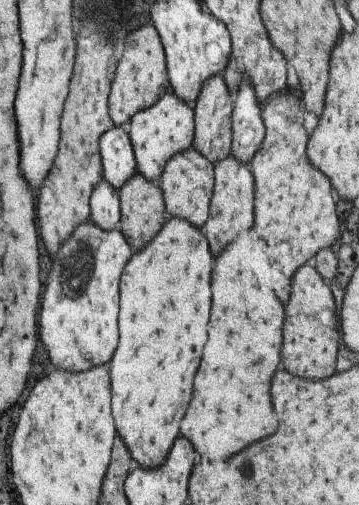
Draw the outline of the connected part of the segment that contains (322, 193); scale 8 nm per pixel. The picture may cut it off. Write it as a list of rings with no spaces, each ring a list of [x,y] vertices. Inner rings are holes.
[[[287,91],[279,92],[261,104],[260,117],[264,126],[263,142],[249,164],[255,180],[253,232],[265,242],[271,276],[275,276],[275,294],[287,304],[291,274],[315,256],[315,252],[331,246],[339,238],[339,228],[331,186],[321,172],[311,168],[305,156],[303,108]]]

